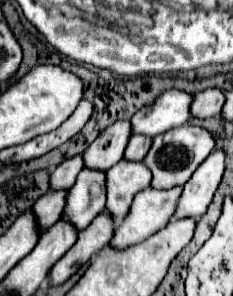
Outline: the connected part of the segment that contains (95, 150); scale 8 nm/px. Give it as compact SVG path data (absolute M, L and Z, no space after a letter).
M117 121L109 125L83 153L83 165L93 171L109 171L123 159L123 151L131 137L129 121Z

